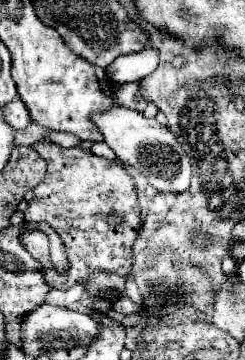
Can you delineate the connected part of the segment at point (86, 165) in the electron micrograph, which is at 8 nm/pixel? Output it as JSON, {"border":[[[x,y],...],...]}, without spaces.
{"border":[[[49,140],[33,146],[47,162],[45,180],[35,186],[35,198],[25,210],[27,222],[47,222],[63,240],[69,254],[69,272],[59,274],[45,266],[51,288],[67,290],[75,282],[87,284],[93,272],[115,272],[127,276],[133,266],[133,240],[141,228],[141,206],[131,174],[119,164],[99,158],[83,148],[63,148]]]}

